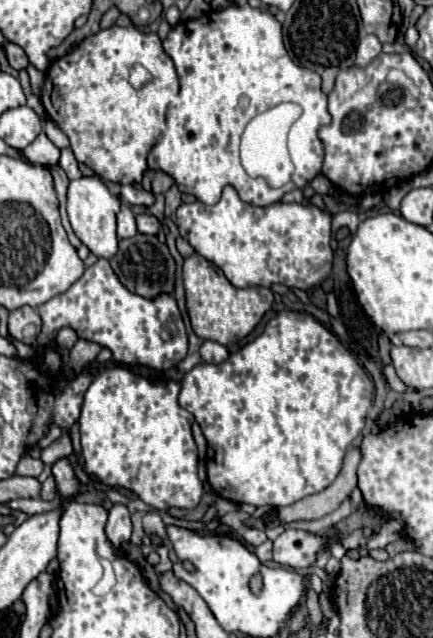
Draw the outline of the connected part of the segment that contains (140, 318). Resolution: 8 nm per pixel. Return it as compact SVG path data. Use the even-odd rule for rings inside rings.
M99 259L95 265L87 267L85 273L61 295L49 299L47 303L39 305L37 307L37 313L41 315L43 319L43 331L37 339L39 345L49 345L57 331L61 327L73 327L79 337L83 339L89 339L89 341L95 341L99 343L101 347L107 347L111 349L113 353L113 359L117 363L125 363L125 365L147 365L151 369L157 369L157 371L165 371L165 369L171 369L175 367L177 363L181 363L187 355L187 333L185 333L185 323L183 323L183 317L181 317L181 311L177 307L177 301L173 295L169 293L159 293L157 297L153 299L145 299L137 293L131 293L121 281L119 277L115 275L115 271L111 269L109 261L107 259Z

